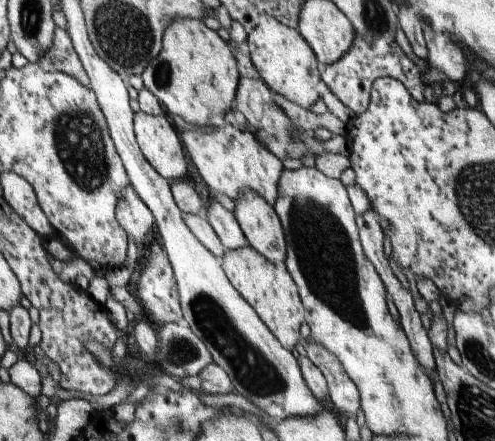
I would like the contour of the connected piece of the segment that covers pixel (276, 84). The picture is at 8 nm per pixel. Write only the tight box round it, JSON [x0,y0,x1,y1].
[248,19,320,110]

